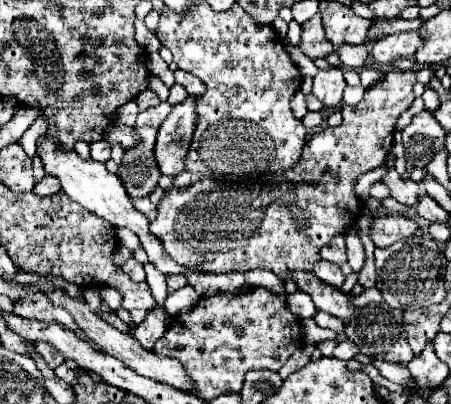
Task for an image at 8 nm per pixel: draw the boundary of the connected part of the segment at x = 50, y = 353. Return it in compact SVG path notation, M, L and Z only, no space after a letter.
M37 342L37 352L43 356L43 360L45 360L53 370L65 362L65 356L63 356L59 350L55 350L51 344L47 344L47 342Z

